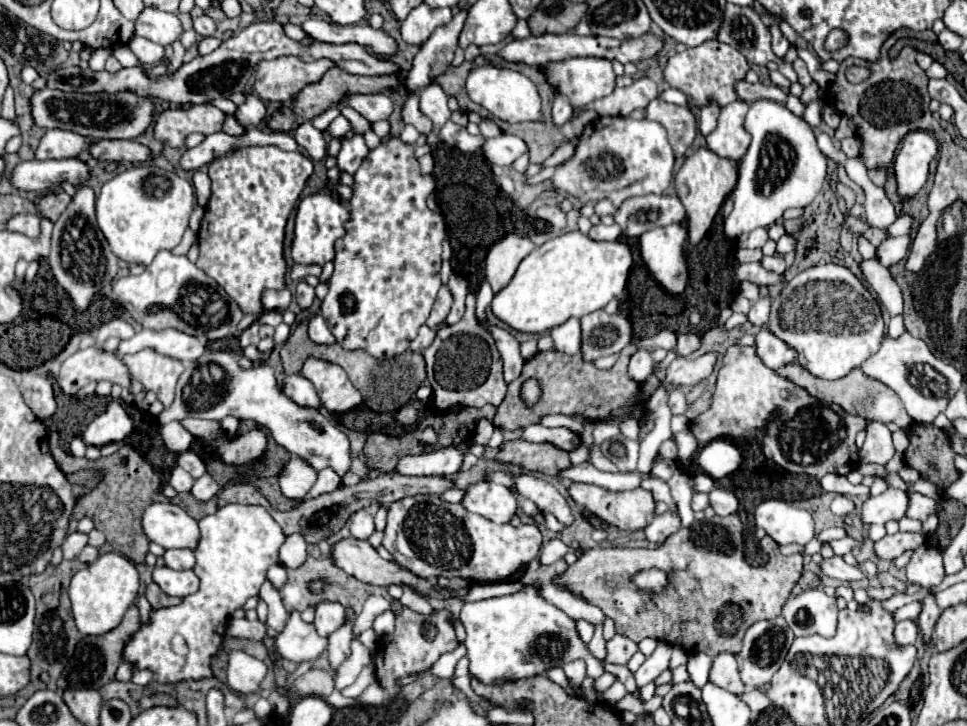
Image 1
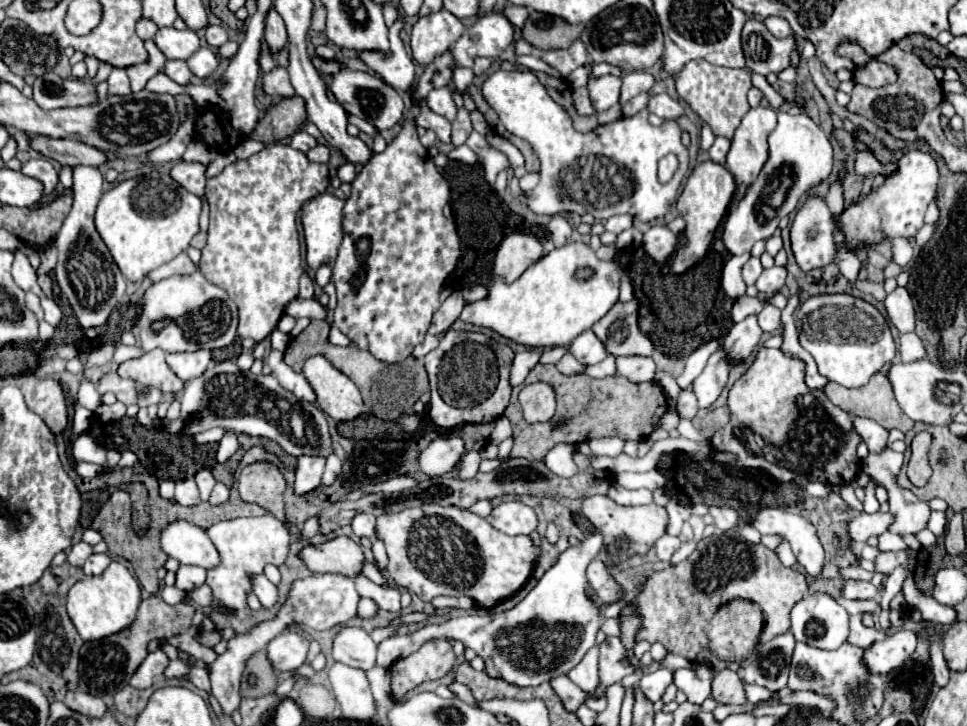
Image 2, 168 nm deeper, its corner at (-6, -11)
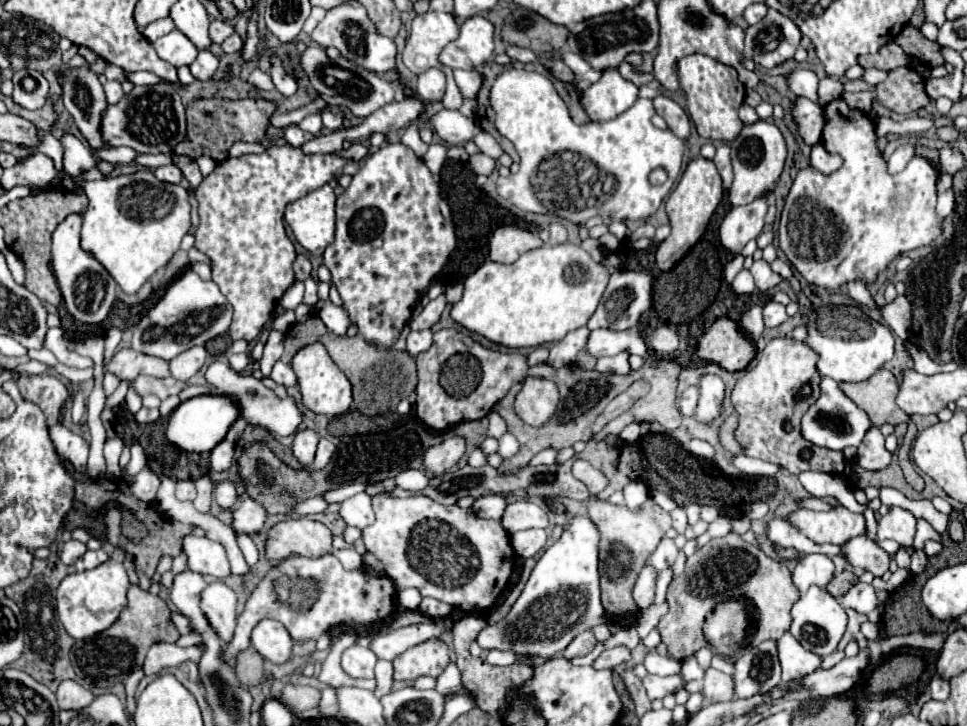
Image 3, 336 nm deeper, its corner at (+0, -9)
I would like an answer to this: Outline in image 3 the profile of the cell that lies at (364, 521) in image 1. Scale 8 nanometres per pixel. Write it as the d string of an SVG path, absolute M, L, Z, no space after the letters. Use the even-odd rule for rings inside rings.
M358 493L346 501L340 503L340 515L348 525L354 525L358 529L368 527L374 523L374 511L370 507L370 495Z

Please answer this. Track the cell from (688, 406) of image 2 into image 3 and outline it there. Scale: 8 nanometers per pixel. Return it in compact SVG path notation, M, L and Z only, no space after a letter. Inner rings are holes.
M696 385L688 387L688 389L680 395L678 405L680 405L680 413L682 413L684 417L692 417L694 411L696 411L696 405L698 405L698 387L696 387Z

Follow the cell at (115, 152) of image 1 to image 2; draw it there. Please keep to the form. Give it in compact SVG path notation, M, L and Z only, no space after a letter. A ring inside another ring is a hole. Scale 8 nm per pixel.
M32 135L32 147L40 151L46 157L52 157L64 165L76 167L76 165L90 165L90 167L102 167L106 165L106 155L90 147L86 143L70 141L70 139L50 139L50 137L36 137Z

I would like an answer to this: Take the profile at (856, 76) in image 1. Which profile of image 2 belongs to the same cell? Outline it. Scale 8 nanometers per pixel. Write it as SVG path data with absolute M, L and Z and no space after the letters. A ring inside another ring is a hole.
M870 61L862 69L854 71L854 81L862 83L866 87L884 87L884 85L890 85L892 81L896 81L896 71L890 65Z

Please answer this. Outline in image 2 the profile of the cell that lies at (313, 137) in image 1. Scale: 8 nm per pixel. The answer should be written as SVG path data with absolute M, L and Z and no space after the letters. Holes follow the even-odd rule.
M304 129L302 131L298 131L298 133L294 133L292 135L292 143L290 143L294 149L298 149L298 151L308 151L308 149L312 149L312 147L316 147L316 139L312 137L312 135L308 135Z

